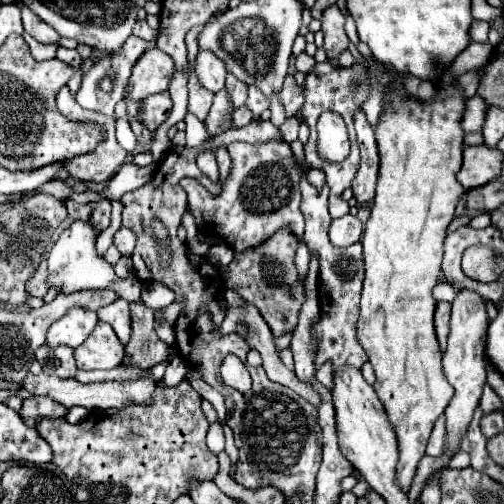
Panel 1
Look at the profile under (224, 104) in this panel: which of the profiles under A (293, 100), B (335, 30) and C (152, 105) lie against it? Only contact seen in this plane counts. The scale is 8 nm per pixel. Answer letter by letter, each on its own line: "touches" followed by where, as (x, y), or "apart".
A: apart
B: apart
C: apart

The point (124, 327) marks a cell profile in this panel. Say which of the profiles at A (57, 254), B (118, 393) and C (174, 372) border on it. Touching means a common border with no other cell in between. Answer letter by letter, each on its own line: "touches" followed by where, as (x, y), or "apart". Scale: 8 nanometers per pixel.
A: touches (125, 299)
B: apart
C: apart

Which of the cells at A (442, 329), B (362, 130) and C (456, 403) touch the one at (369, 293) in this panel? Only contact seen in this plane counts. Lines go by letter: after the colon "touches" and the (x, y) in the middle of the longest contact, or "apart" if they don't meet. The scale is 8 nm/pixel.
A: touches (435, 330)
B: touches (378, 165)
C: touches (447, 381)

